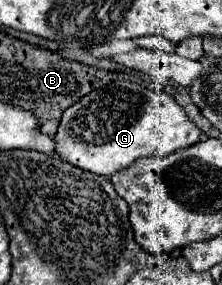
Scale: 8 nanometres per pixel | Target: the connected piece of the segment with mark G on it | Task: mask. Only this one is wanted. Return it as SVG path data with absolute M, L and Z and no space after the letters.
M114 80L66 108L54 136L56 152L64 162L102 176L128 168L136 158L168 156L198 140L200 130L168 94L128 80Z

